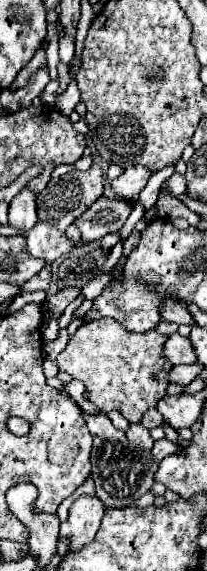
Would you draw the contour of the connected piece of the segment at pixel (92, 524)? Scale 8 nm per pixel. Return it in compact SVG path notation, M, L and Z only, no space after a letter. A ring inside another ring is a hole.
M80 496L70 506L68 520L60 524L60 538L68 540L68 552L78 552L94 540L104 510L104 504L96 496Z

